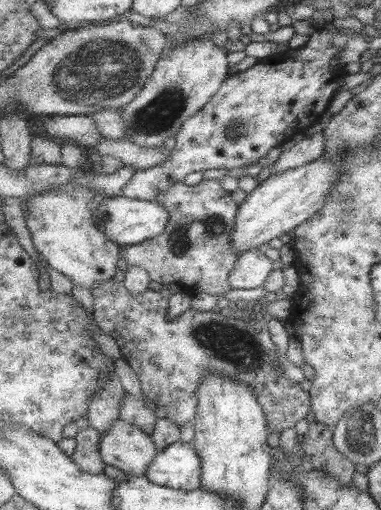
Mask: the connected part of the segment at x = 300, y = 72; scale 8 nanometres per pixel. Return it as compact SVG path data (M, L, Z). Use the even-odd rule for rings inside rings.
M349 27L346 28L345 33L331 33L331 31L327 31L327 28L323 28L315 31L315 33L311 35L309 41L304 46L281 52L278 55L269 57L267 60L260 60L250 69L229 76L223 81L221 88L217 91L217 94L212 96L212 100L209 101L208 104L205 105L199 113L193 115L184 122L180 132L175 136L175 148L172 151L170 159L166 160L159 166L154 166L153 168L143 169L136 172L136 176L129 182L129 186L124 188L122 196L129 197L131 199L138 199L141 201L153 201L157 199L157 195L163 193L165 190L168 190L169 187L183 182L183 180L185 180L185 176L187 176L187 174L191 174L191 172L209 170L209 168L226 168L233 170L233 168L241 168L241 166L255 164L259 162L259 160L261 160L261 158L263 158L267 152L271 152L275 146L279 147L290 138L293 138L293 136L297 136L297 134L307 130L310 126L313 126L313 124L319 122L321 123L321 116L325 114L327 111L327 106L329 106L329 102L333 100L333 96L335 96L335 93L338 92L339 86L341 86L341 81L351 72L350 68L343 70L336 68L337 53L341 52L341 50L345 48L347 42L349 42L349 40L351 40L351 38L353 38L355 35L362 34L356 34L356 29L351 29Z

